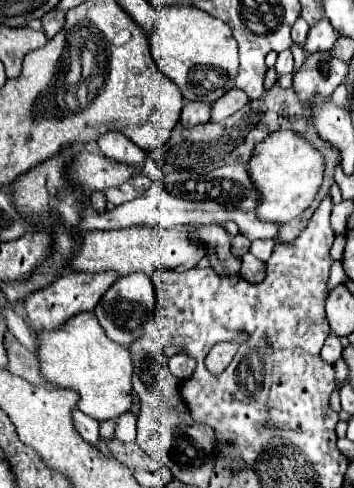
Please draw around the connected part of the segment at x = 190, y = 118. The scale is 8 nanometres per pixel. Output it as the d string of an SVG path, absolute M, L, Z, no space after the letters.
M185 102L181 112L183 126L197 126L211 120L211 106L203 102Z

